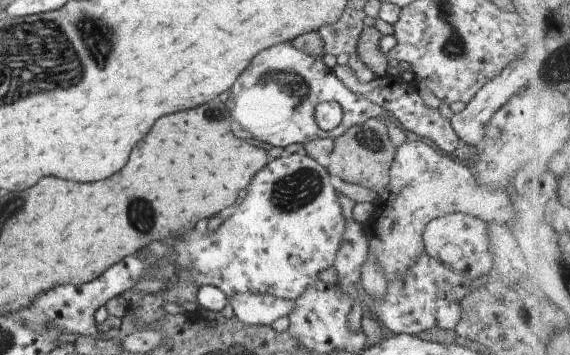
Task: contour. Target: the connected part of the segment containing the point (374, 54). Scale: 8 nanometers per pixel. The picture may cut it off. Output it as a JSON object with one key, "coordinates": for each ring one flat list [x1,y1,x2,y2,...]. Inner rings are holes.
{"coordinates":[[366,26,357,43,359,58,374,72,376,78,388,75,390,68,388,57,379,50,382,36,374,26]]}

